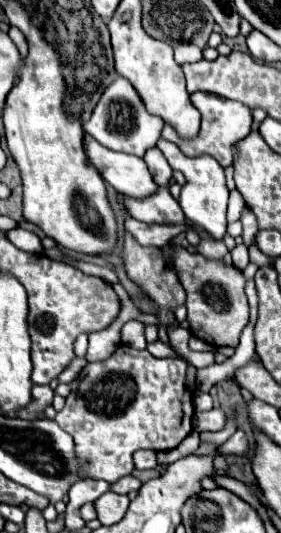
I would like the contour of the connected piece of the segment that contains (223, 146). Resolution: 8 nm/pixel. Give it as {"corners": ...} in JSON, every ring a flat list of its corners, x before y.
{"corners":[[196,92,192,94,192,104,200,110,202,114,202,128,200,128,200,134,190,140,190,142,180,142,176,132,166,126,162,130,162,136,166,136,166,140,174,142,180,146,180,150,186,154,186,156,202,156,202,154,210,154,214,156,224,168,232,162,232,154,230,154,230,146,236,142,236,140,242,140,250,134,250,128,252,128,252,112,250,108,246,108,244,104,240,102,234,102,234,100,228,100,228,98,222,98,222,96,216,96,216,94,204,94,204,92]]}

